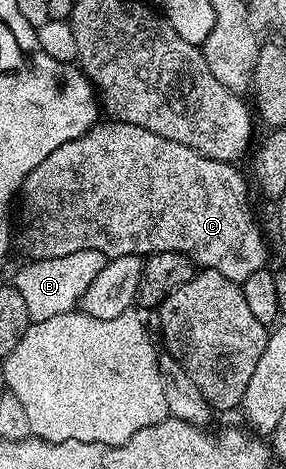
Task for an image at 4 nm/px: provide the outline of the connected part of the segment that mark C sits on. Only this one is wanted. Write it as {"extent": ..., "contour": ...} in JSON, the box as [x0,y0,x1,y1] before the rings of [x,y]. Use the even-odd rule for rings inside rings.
{"extent":[16,118,267,282],"contour":[[[113,118],[95,123],[83,136],[75,140],[64,142],[52,154],[40,162],[26,175],[20,189],[20,204],[22,200],[22,225],[16,228],[16,248],[30,260],[47,260],[60,258],[64,254],[77,252],[103,252],[108,258],[116,256],[145,257],[151,252],[179,252],[193,260],[199,269],[219,272],[224,278],[241,282],[248,278],[248,274],[256,274],[256,270],[267,267],[266,240],[262,237],[262,228],[254,221],[254,212],[250,209],[250,192],[246,189],[246,180],[237,172],[233,163],[225,160],[213,160],[180,142],[172,142],[168,138],[160,138],[160,134],[152,134],[152,130],[144,130],[144,126],[132,126],[122,120]]]}

